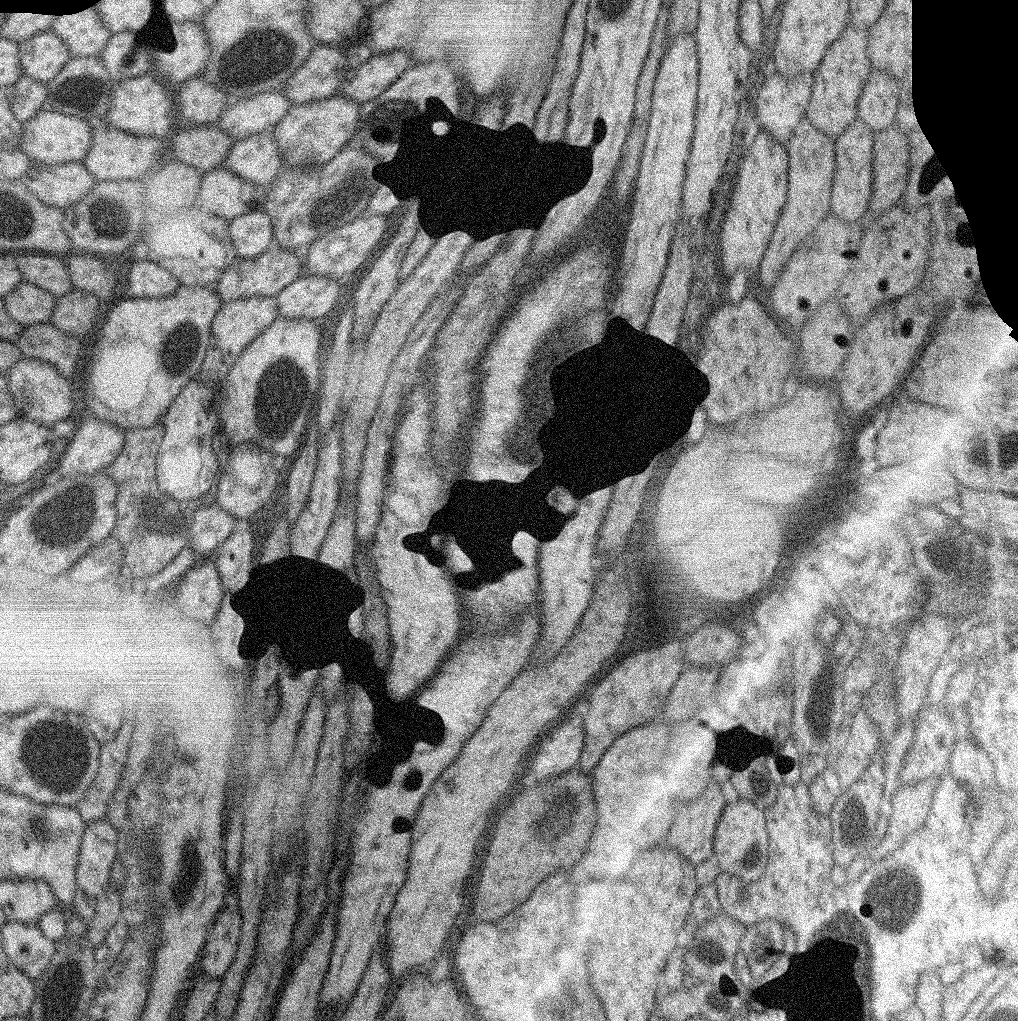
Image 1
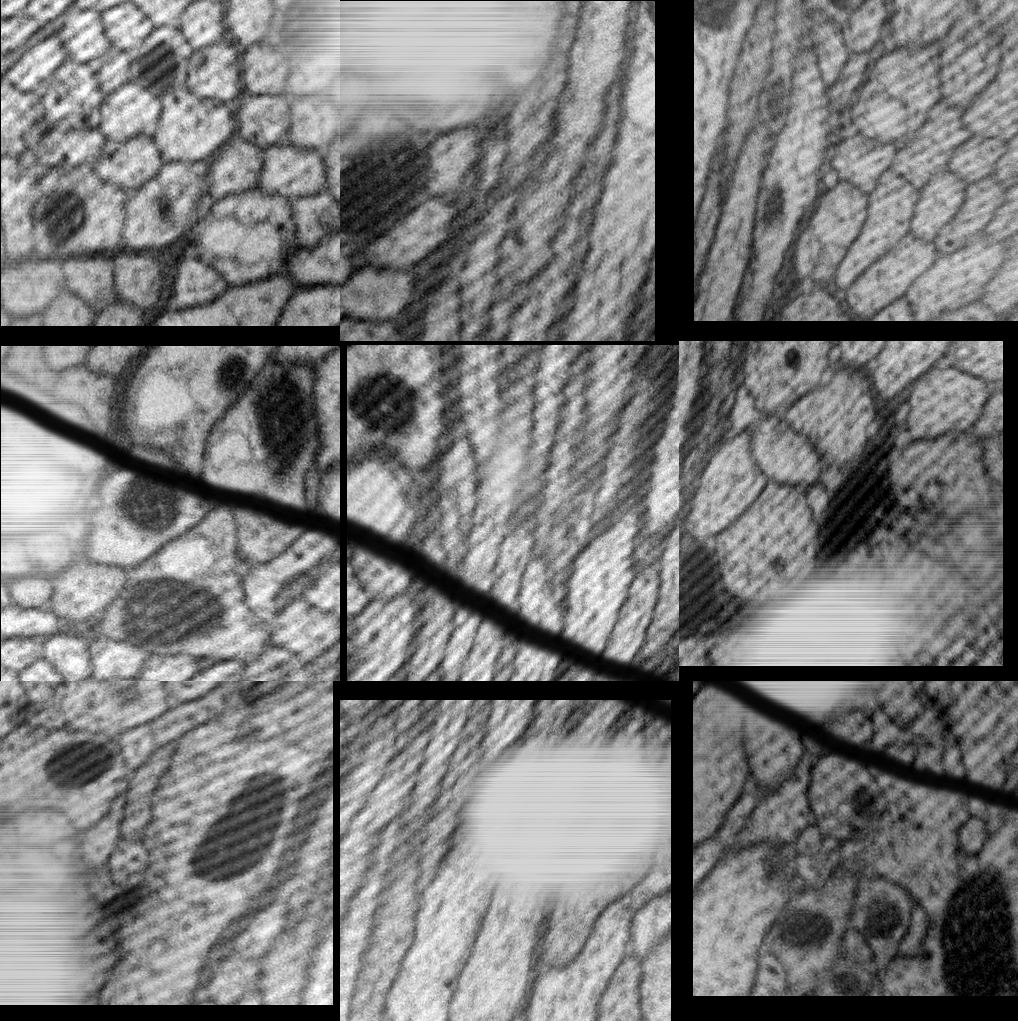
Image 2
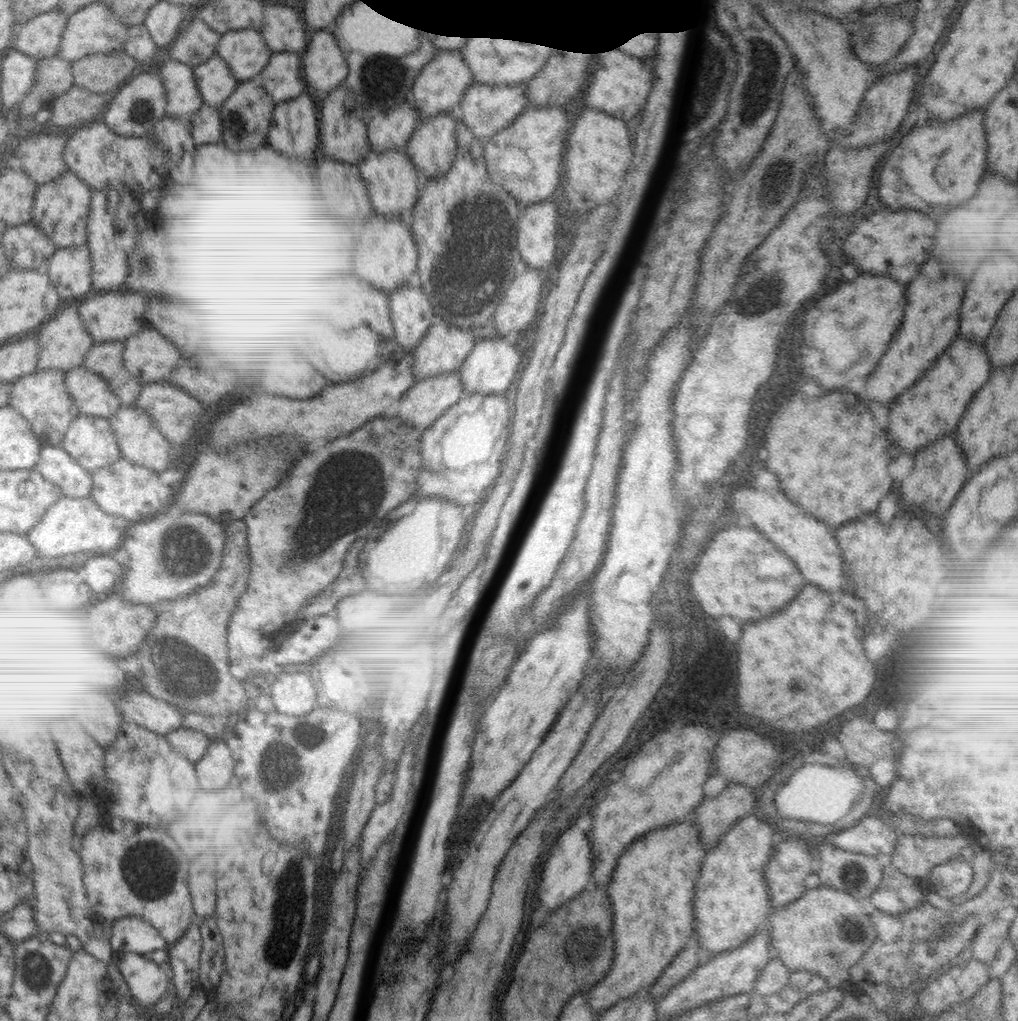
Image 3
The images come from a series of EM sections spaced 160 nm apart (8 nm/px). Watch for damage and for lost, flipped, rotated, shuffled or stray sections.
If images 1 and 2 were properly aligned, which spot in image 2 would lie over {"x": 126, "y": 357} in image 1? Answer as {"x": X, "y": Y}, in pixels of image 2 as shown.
{"x": 158, "y": 400}

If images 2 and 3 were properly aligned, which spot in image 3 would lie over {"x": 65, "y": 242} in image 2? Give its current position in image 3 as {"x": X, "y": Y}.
{"x": 143, "y": 289}

